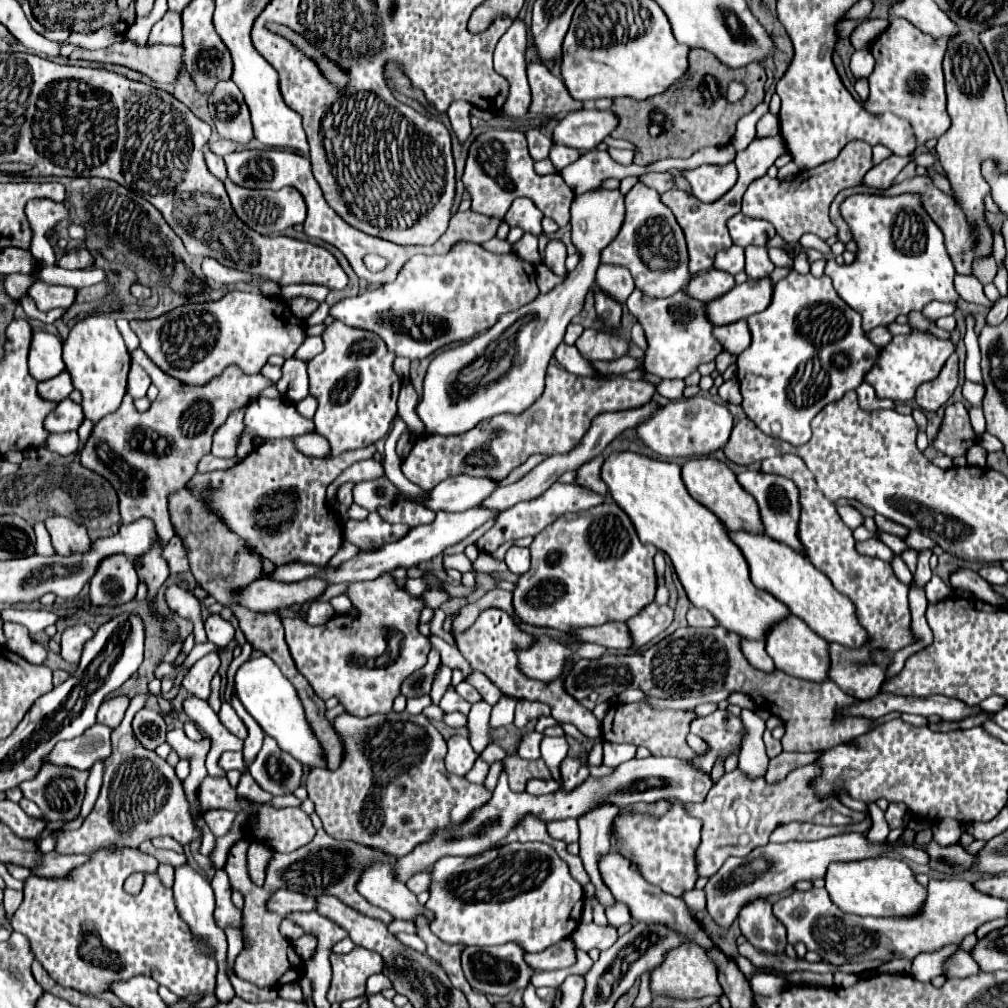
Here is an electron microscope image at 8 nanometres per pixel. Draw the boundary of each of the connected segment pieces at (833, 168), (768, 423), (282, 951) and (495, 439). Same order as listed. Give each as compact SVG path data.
M850 141L836 159L818 165L816 169L800 171L792 181L778 181L770 177L760 177L750 183L742 199L742 213L746 217L766 219L776 227L776 233L786 243L796 243L802 233L814 233L820 239L830 239L836 235L836 227L828 219L828 207L838 191L862 183L864 173L872 167L872 147L864 141Z
M790 271L788 277L780 279L774 287L774 295L772 295L772 303L768 305L768 309L764 309L762 313L756 313L752 317L748 317L748 327L750 327L750 333L752 333L752 343L746 351L742 351L738 355L738 381L740 381L740 389L742 389L742 407L744 407L744 413L748 415L748 419L752 419L760 431L764 431L766 435L772 435L776 439L782 439L782 441L788 441L792 445L804 445L808 439L810 439L810 421L814 419L814 415L818 411L822 411L828 403L832 401L838 401L846 391L850 389L856 389L860 383L862 383L862 377L864 373L874 365L876 361L876 355L878 355L878 347L872 345L866 337L864 337L864 331L860 327L860 313L856 313L854 309L848 309L848 305L844 305L844 301L840 301L838 293L834 291L832 283L828 281L828 275L822 275L822 277L814 277L812 273L808 275L800 275L796 271Z
M240 839L236 845L232 845L232 851L228 851L228 861L226 861L226 873L230 877L230 885L234 891L240 891L244 897L244 909L242 909L242 935L244 935L244 945L242 951L236 957L234 970L240 978L247 980L258 987L266 987L266 973L273 973L277 985L281 984L281 977L288 971L288 983L300 979L302 975L302 959L294 953L290 941L280 935L280 921L282 917L276 913L270 913L266 909L266 901L270 893L264 887L256 887L246 871L246 851L248 851L248 841Z
M550 365L546 373L546 389L542 397L520 415L496 415L488 421L480 421L474 429L462 435L428 435L416 439L406 461L402 461L402 473L422 489L432 489L442 479L452 475L474 475L504 479L514 467L524 463L532 453L566 453L570 451L590 427L590 421L604 411L636 409L652 401L656 389L646 381L630 379L596 379L578 377L558 365Z

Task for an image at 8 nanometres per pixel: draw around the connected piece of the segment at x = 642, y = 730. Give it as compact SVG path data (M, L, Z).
M614 703L604 721L602 721L602 737L612 743L632 743L650 749L652 755L670 755L680 759L694 759L696 753L688 747L686 735L688 725L694 719L692 711L656 711L644 703Z

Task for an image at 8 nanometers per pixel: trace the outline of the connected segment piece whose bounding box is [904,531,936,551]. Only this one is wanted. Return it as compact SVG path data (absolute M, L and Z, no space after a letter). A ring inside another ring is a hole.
M910 531L908 533L908 537L904 537L904 541L906 541L906 545L910 547L910 549L924 549L924 547L934 547L936 543L932 543L932 539L928 539L926 535L922 535L922 533L916 533L916 531Z

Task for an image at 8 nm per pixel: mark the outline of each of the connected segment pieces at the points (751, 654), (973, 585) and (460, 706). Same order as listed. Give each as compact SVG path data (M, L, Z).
M742 639L742 651L746 655L746 659L760 671L764 673L772 673L776 667L774 667L774 661L768 657L766 649L764 649L764 643L762 641L746 641Z
M958 569L956 573L950 575L950 581L952 581L952 589L966 589L966 591L972 591L978 599L990 603L990 605L1004 605L1006 599L1000 597L998 593L994 593L990 589L990 585L976 573L976 571L970 571L970 569Z
M450 687L450 689L444 693L444 697L440 699L440 709L444 709L446 713L450 713L450 711L468 713L468 711L470 711L470 703L468 703L466 699L462 699L462 697L454 691L454 687Z

